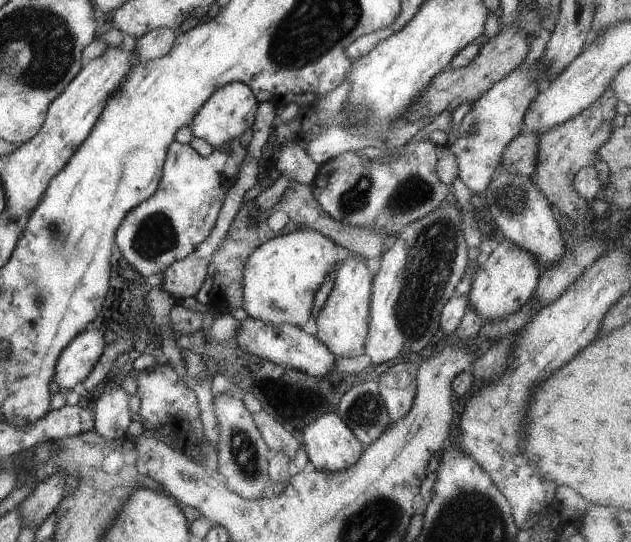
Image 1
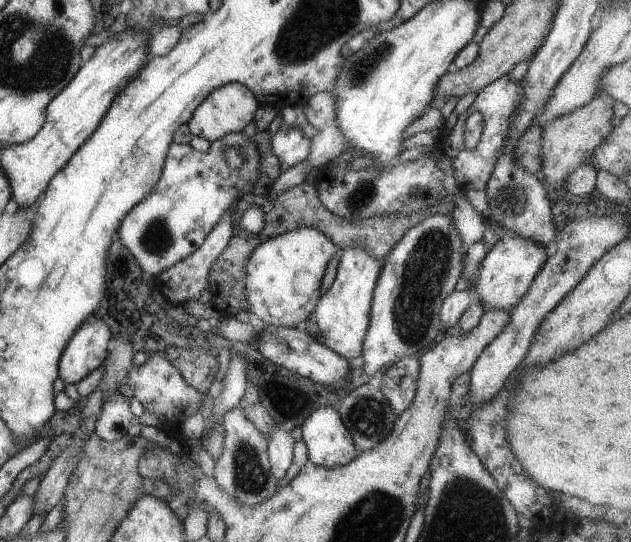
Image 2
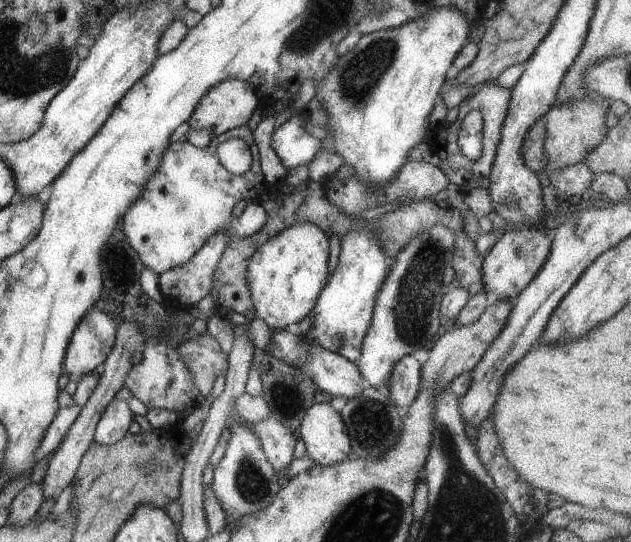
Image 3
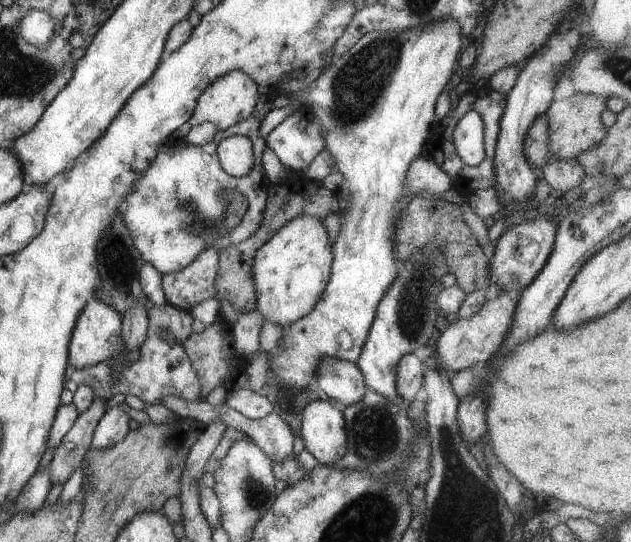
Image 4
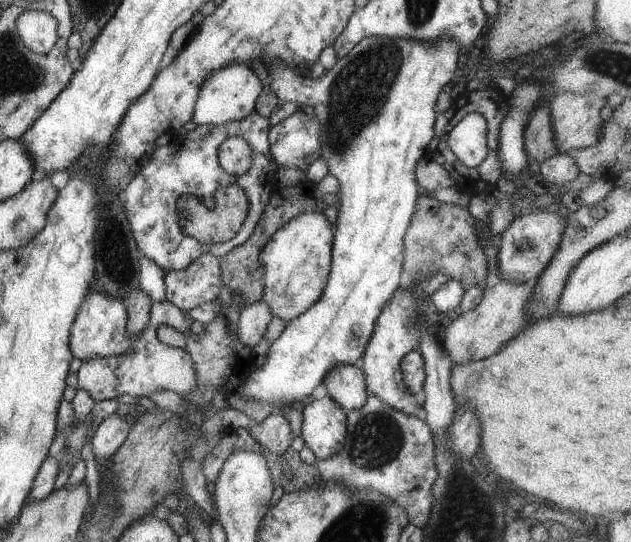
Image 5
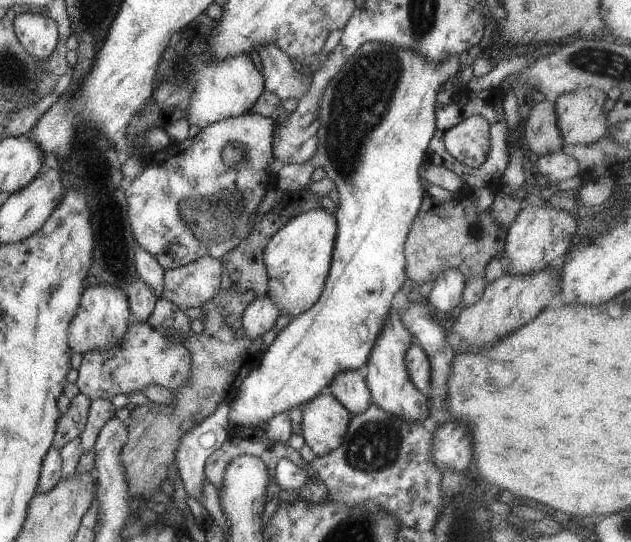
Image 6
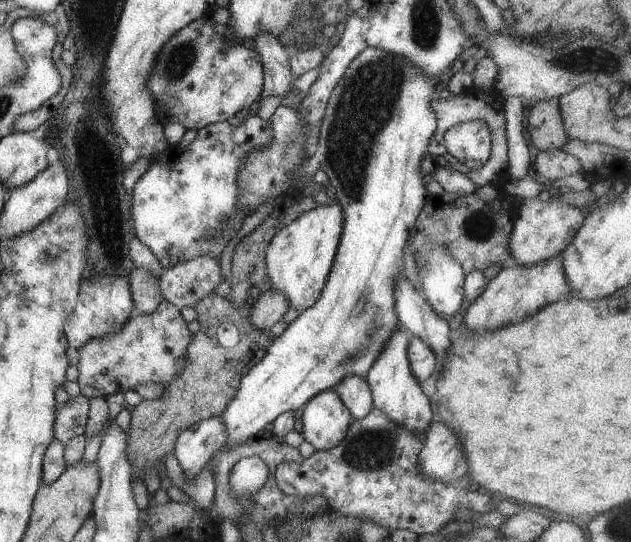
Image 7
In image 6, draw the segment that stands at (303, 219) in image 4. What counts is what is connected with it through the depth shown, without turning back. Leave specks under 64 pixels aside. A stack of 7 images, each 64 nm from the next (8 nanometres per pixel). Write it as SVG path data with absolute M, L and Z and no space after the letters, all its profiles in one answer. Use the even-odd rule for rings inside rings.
M322 208L292 217L270 237L263 250L267 294L281 314L297 317L318 302L332 262L336 235L336 217Z

